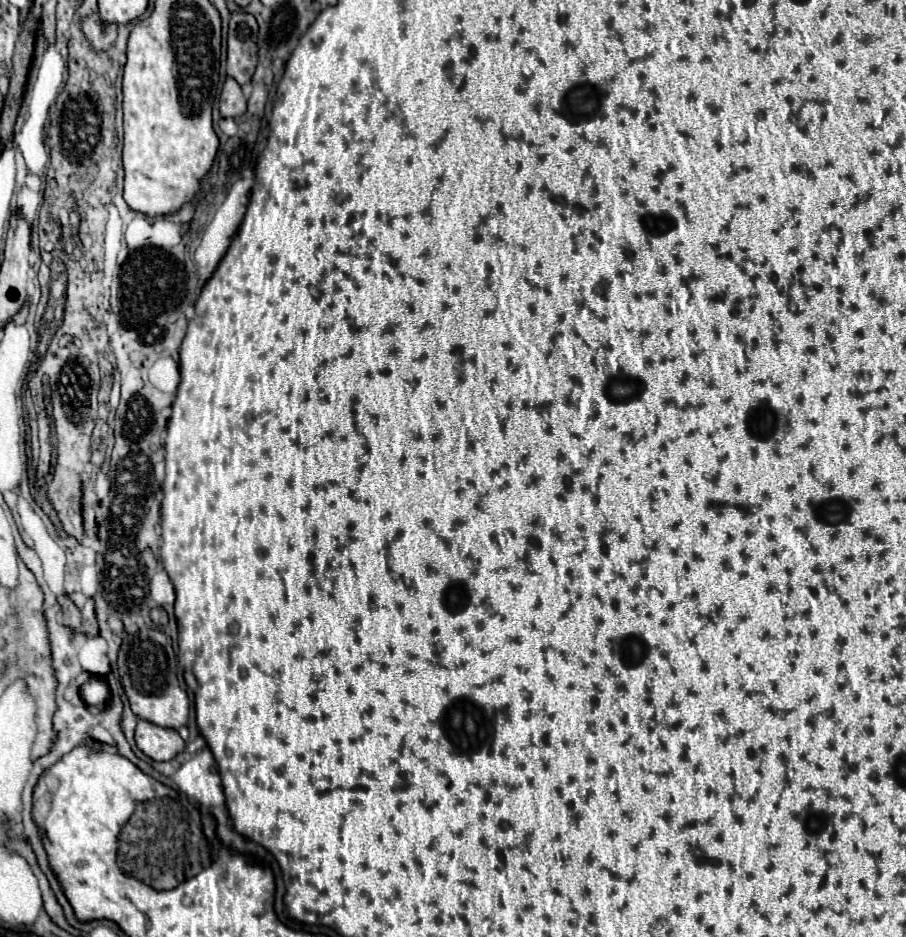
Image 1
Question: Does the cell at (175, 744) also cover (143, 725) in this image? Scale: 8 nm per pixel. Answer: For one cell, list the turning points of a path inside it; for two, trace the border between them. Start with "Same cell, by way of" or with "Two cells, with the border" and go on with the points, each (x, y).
Same cell, by way of (162, 734)

